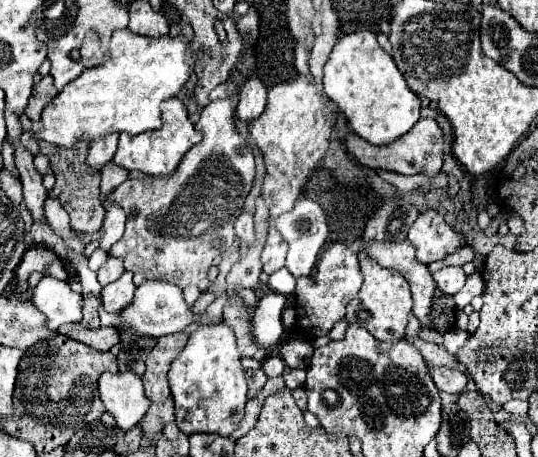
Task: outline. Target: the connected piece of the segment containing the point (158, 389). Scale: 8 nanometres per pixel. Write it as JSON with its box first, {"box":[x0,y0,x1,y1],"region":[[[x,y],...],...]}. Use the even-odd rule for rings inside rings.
{"box":[141,331,189,439],"region":[[[181,331],[169,337],[157,339],[157,345],[153,351],[147,355],[147,371],[143,373],[143,383],[145,383],[145,393],[151,399],[151,407],[147,415],[141,419],[141,429],[147,439],[155,439],[159,431],[163,429],[165,423],[175,419],[175,403],[171,397],[167,373],[171,361],[179,355],[179,351],[185,347],[189,333]]]}

